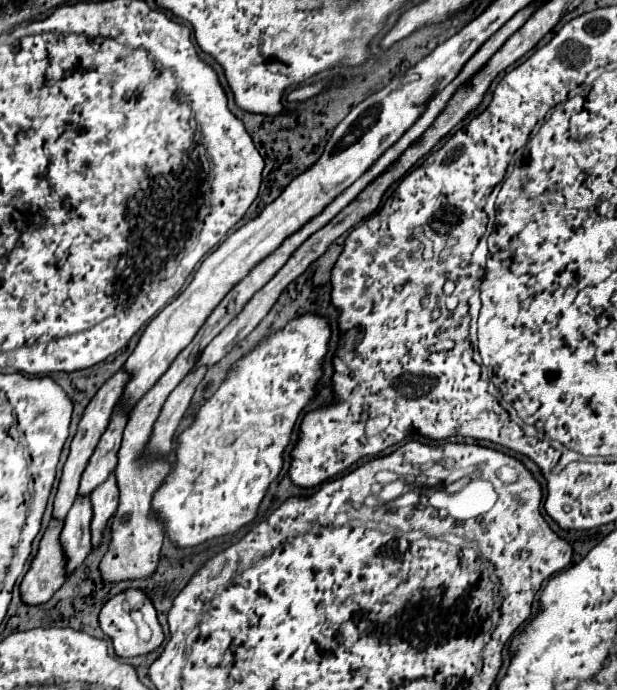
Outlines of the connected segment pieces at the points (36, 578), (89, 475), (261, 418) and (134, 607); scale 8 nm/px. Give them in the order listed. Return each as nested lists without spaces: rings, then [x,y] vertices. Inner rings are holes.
[[[52,519],[48,531],[42,535],[40,549],[30,563],[28,573],[20,583],[20,595],[26,605],[46,603],[64,583],[64,551],[60,549],[60,521]]]
[[[124,411],[112,415],[108,429],[100,437],[100,443],[98,443],[92,459],[88,461],[88,467],[82,473],[80,491],[78,491],[80,497],[88,497],[100,483],[104,483],[114,473],[116,455],[120,449],[122,431],[124,431],[126,423],[128,423],[128,415],[124,415]]]
[[[308,313],[290,321],[230,369],[226,381],[200,407],[192,427],[178,437],[176,467],[154,495],[154,509],[160,511],[164,529],[178,547],[194,547],[212,537],[234,533],[256,517],[268,485],[282,469],[282,453],[298,415],[314,395],[314,387],[322,375],[322,359],[328,351],[328,339],[330,327],[324,317]]]
[[[126,589],[126,591],[110,597],[108,603],[104,603],[98,619],[100,619],[102,631],[112,639],[112,645],[114,645],[118,657],[138,657],[138,655],[146,655],[146,653],[154,651],[156,647],[160,647],[162,641],[164,641],[162,627],[160,627],[158,619],[156,619],[156,609],[152,607],[152,601],[146,597],[146,593],[140,591],[140,589]],[[134,611],[140,611],[140,613],[142,613],[142,619],[146,621],[146,625],[148,625],[150,631],[152,631],[152,635],[150,635],[148,641],[144,641],[144,639],[138,635],[138,625],[136,625],[136,621],[132,619],[132,613],[134,613]]]

